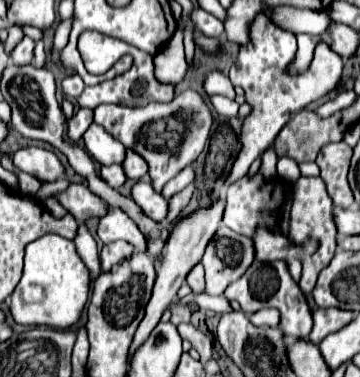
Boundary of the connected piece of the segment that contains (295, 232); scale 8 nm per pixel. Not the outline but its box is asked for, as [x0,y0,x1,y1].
[289,176,337,294]

